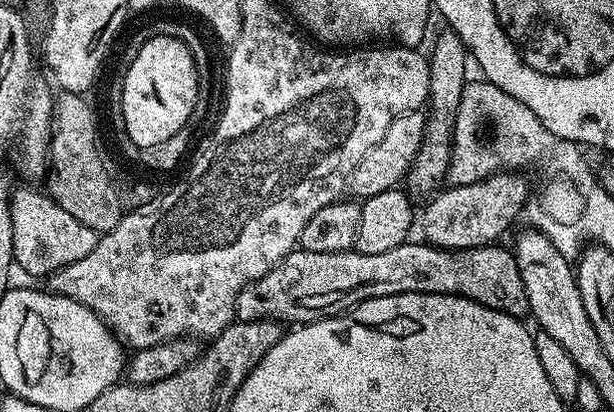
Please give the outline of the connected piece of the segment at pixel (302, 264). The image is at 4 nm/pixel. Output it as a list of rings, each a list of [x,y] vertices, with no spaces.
[[[405,242],[386,250],[386,254],[362,254],[355,250],[335,252],[334,254],[314,254],[303,250],[294,250],[285,260],[278,262],[262,278],[246,285],[236,299],[237,321],[273,319],[288,326],[311,324],[314,320],[323,320],[325,316],[338,316],[341,312],[356,307],[364,300],[373,300],[394,294],[407,292],[429,292],[430,294],[450,294],[464,296],[467,300],[478,302],[487,308],[505,312],[520,318],[528,312],[526,286],[522,284],[522,274],[518,272],[515,251],[500,248],[499,243],[483,244],[481,248],[463,250],[445,250],[433,248],[427,242],[412,244]]]

